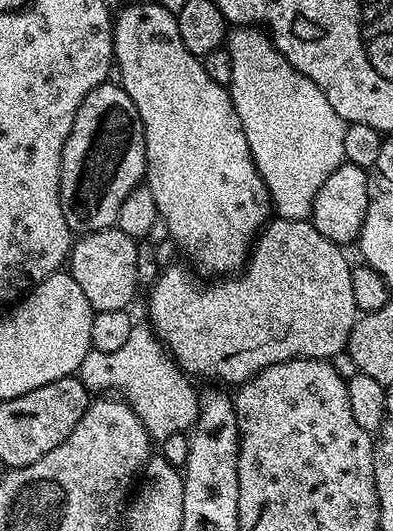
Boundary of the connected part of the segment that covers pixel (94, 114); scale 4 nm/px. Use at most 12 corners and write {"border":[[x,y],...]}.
{"border":[[108,80],[61,156],[72,235],[110,230],[144,181],[141,116]]}

